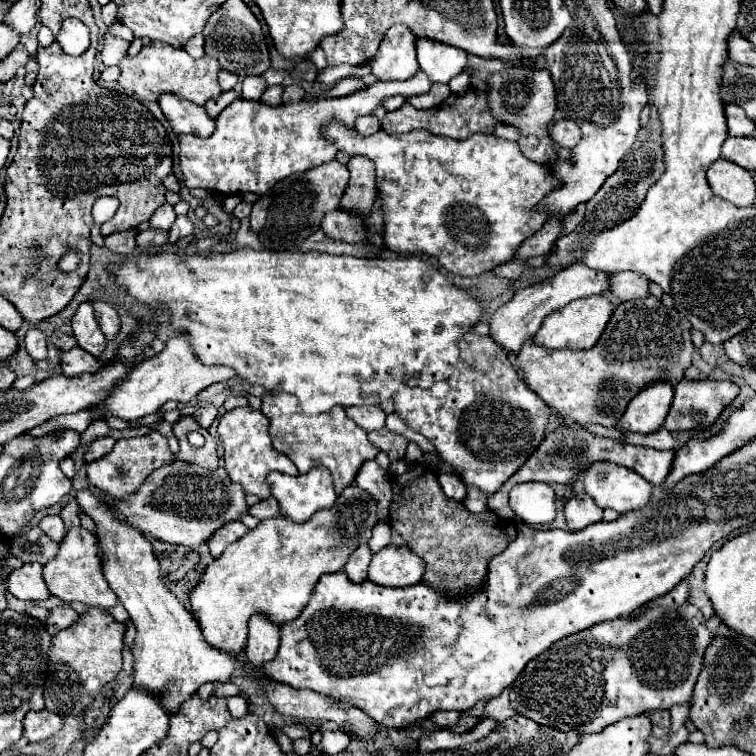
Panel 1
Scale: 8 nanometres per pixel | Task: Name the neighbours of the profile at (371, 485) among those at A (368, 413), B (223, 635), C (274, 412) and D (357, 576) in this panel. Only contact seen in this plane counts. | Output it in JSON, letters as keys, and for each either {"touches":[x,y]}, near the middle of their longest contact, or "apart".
{"A":"apart","B":{"touches":[371,497]},"C":{"touches":[360,467]},"D":"apart"}

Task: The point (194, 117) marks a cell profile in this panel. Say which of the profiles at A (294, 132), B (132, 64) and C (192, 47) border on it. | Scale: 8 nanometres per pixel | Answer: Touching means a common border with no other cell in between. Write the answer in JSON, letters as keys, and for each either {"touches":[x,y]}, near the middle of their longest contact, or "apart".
{"A":{"touches":[199,136]},"B":{"touches":[182,97]},"C":"apart"}

